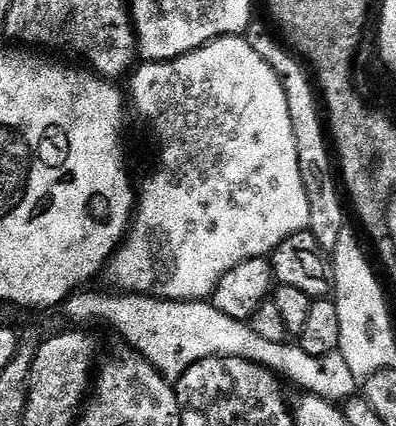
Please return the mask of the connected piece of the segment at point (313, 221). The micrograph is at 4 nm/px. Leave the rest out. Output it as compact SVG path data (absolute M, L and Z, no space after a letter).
M255 19L247 28L245 36L247 42L253 47L253 51L257 51L257 55L261 55L261 59L265 59L272 65L276 75L283 80L283 89L289 99L289 115L293 119L293 135L297 139L297 159L301 167L301 179L305 183L305 191L309 195L307 229L313 235L313 239L317 239L321 243L323 249L334 251L341 239L341 231L348 228L349 222L347 222L346 215L343 214L345 197L341 192L341 181L337 176L336 166L335 169L331 166L333 153L329 148L329 137L325 132L324 118L321 116L321 105L317 100L317 89L308 70L282 44L279 46L275 42L276 34L272 33L259 22L259 19Z

